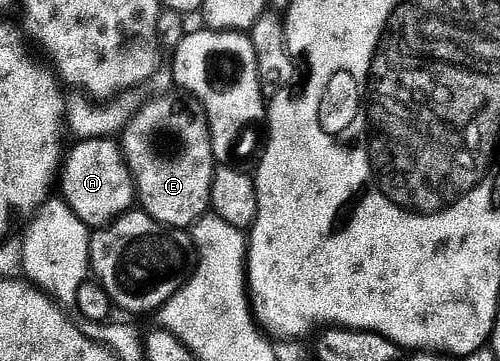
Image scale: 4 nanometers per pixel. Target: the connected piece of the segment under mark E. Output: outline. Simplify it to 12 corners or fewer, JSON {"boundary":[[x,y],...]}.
{"boundary":[[193,96],[122,132],[139,207],[169,230],[209,211],[212,135]]}

